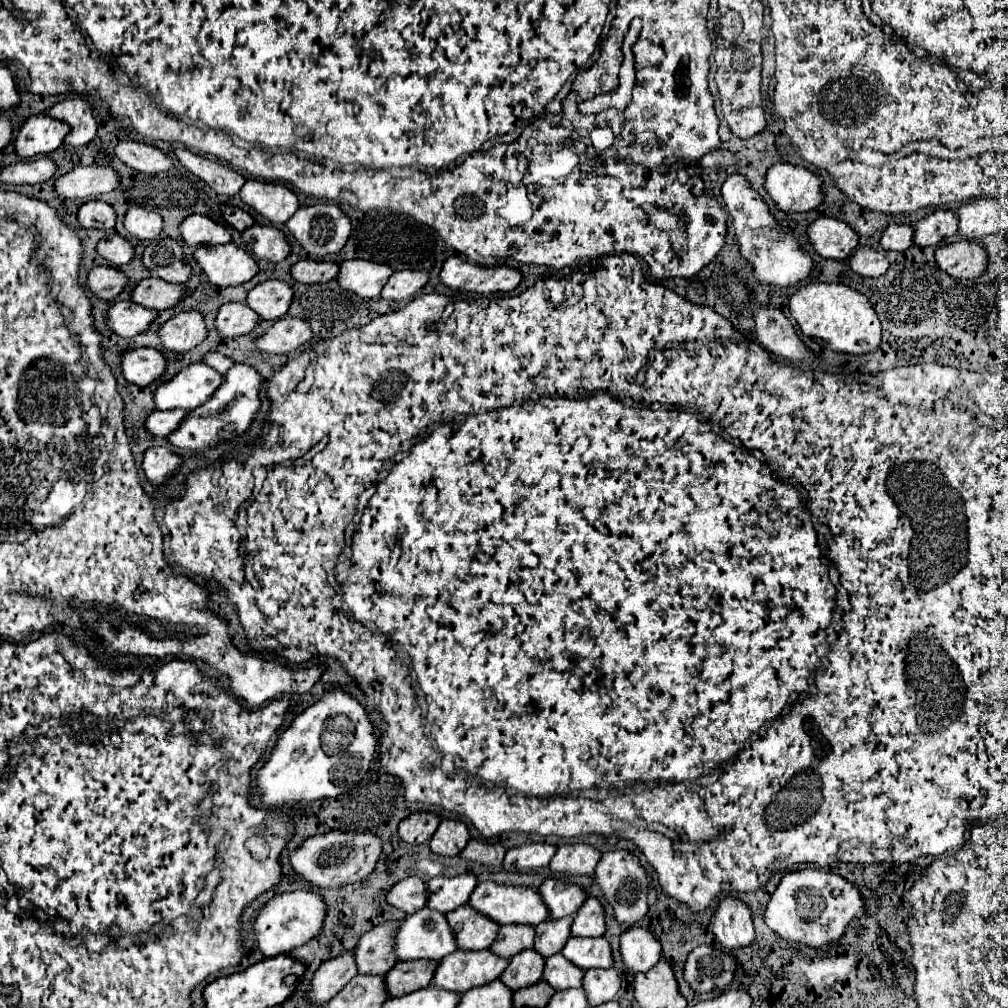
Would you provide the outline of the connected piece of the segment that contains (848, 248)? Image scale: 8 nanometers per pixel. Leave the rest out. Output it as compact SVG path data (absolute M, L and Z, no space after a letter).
M819 217L813 221L807 227L807 237L813 249L827 259L847 259L859 239L847 223L831 217Z

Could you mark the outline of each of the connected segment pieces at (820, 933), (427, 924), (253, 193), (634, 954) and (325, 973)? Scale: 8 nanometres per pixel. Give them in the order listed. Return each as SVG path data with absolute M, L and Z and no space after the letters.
M801 869L783 875L765 909L765 923L785 941L803 943L817 949L839 941L845 935L849 923L865 915L869 915L869 907L855 883L837 873Z
M421 909L407 915L395 931L395 957L401 961L429 959L439 961L441 957L455 951L453 933L445 921L445 915Z
M247 179L239 191L245 205L263 215L269 223L285 223L299 207L297 195L281 183L267 183L259 179Z
M633 927L621 935L621 959L627 971L643 973L657 965L661 959L659 941L645 929Z
M353 951L343 953L331 961L325 961L313 975L313 981L305 993L305 999L311 1005L325 1005L329 999L335 997L337 991L341 991L349 979L357 975Z

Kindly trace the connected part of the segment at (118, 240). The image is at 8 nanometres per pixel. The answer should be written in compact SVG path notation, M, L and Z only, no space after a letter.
M115 233L115 235L103 237L97 243L97 255L107 259L113 267L119 267L119 265L125 265L133 259L133 247L123 237L119 237Z

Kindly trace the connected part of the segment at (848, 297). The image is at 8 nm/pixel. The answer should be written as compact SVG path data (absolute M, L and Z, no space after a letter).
M811 283L807 287L801 287L789 303L791 315L797 321L801 333L809 339L817 339L817 343L825 349L833 349L833 351L841 351L841 353L853 353L853 355L863 355L869 351L875 351L877 345L881 343L881 321L877 317L877 313L873 311L869 299L861 293L857 293L855 289L847 287L847 285L839 285L839 283Z

